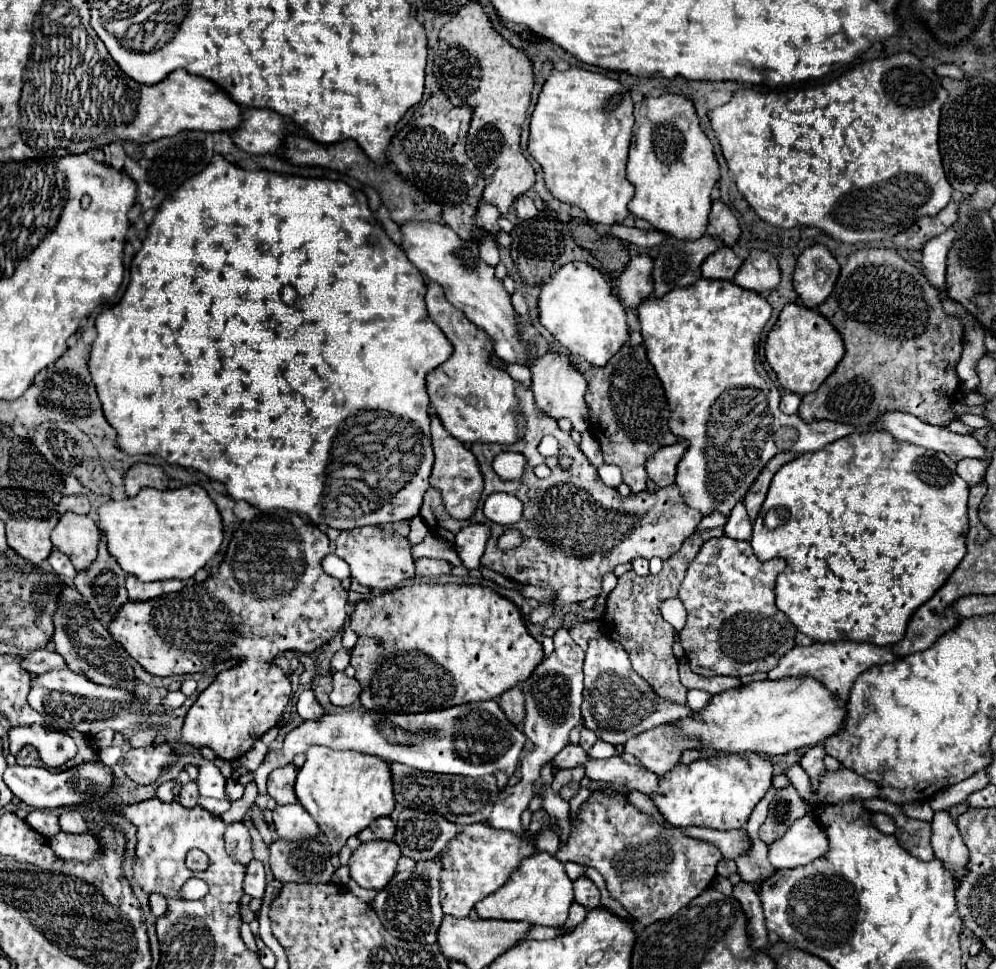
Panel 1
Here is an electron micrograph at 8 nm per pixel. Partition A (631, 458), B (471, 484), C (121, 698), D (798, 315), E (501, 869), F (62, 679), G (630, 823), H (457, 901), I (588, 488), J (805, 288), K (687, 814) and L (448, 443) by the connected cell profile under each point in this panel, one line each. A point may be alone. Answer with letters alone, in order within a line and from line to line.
A
B L
C F
D
E H
G
I
J
K

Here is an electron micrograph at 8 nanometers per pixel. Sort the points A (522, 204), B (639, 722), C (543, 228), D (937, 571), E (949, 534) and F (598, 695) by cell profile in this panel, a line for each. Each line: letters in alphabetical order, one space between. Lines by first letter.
A
B F
C
D E

